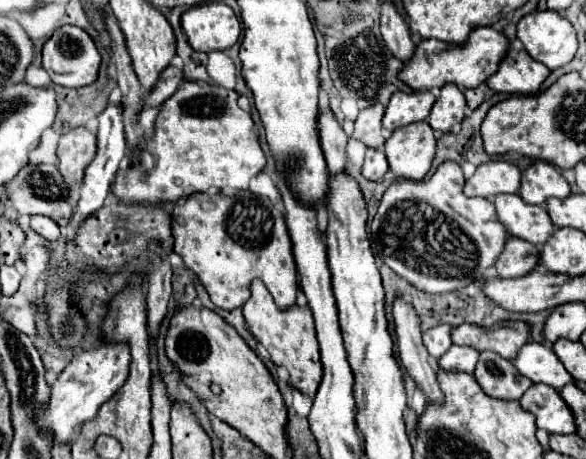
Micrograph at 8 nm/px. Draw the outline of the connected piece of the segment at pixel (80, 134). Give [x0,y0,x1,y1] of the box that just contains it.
[58,127,98,189]

